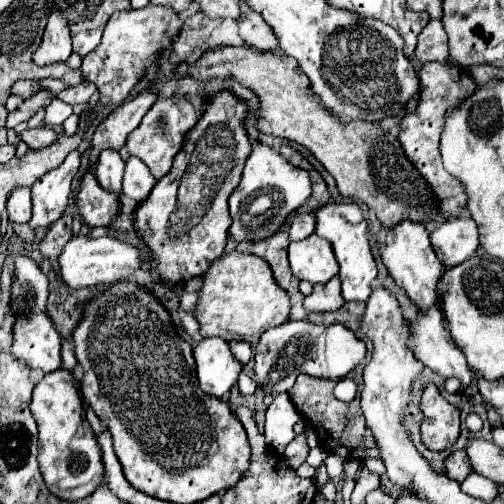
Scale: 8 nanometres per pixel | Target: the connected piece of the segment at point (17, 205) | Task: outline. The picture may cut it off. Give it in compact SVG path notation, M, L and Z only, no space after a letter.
M21 187L11 193L7 201L7 213L9 213L11 225L29 223L31 219L31 189L29 187Z

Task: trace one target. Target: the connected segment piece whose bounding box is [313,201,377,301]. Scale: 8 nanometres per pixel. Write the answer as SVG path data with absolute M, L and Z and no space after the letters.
M325 203L315 213L315 233L323 239L329 239L333 245L333 253L339 261L339 277L343 287L343 299L345 301L367 301L371 295L371 285L377 277L377 265L369 249L367 241L367 221L363 217L363 211L357 203Z

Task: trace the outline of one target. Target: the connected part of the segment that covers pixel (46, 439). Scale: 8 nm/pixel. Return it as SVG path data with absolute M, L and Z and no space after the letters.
M71 371L47 373L33 389L31 413L39 427L39 469L47 489L65 499L79 501L91 495L103 477L103 463L97 439L85 419L85 403L79 395L79 383Z

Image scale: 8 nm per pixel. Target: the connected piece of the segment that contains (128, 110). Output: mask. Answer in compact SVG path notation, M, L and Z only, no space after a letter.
M147 87L133 99L125 101L117 109L109 113L107 119L103 119L91 139L91 153L89 153L89 169L97 163L103 149L119 151L127 143L127 135L139 127L143 115L151 109L151 105L157 101L157 91Z

